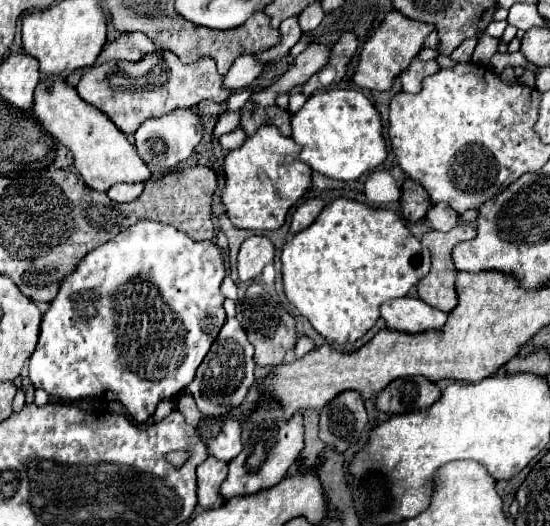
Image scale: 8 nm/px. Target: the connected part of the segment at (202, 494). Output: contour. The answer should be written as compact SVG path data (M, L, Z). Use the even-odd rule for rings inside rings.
M209 456L197 466L197 498L201 508L215 508L221 502L219 486L227 476L227 462Z

